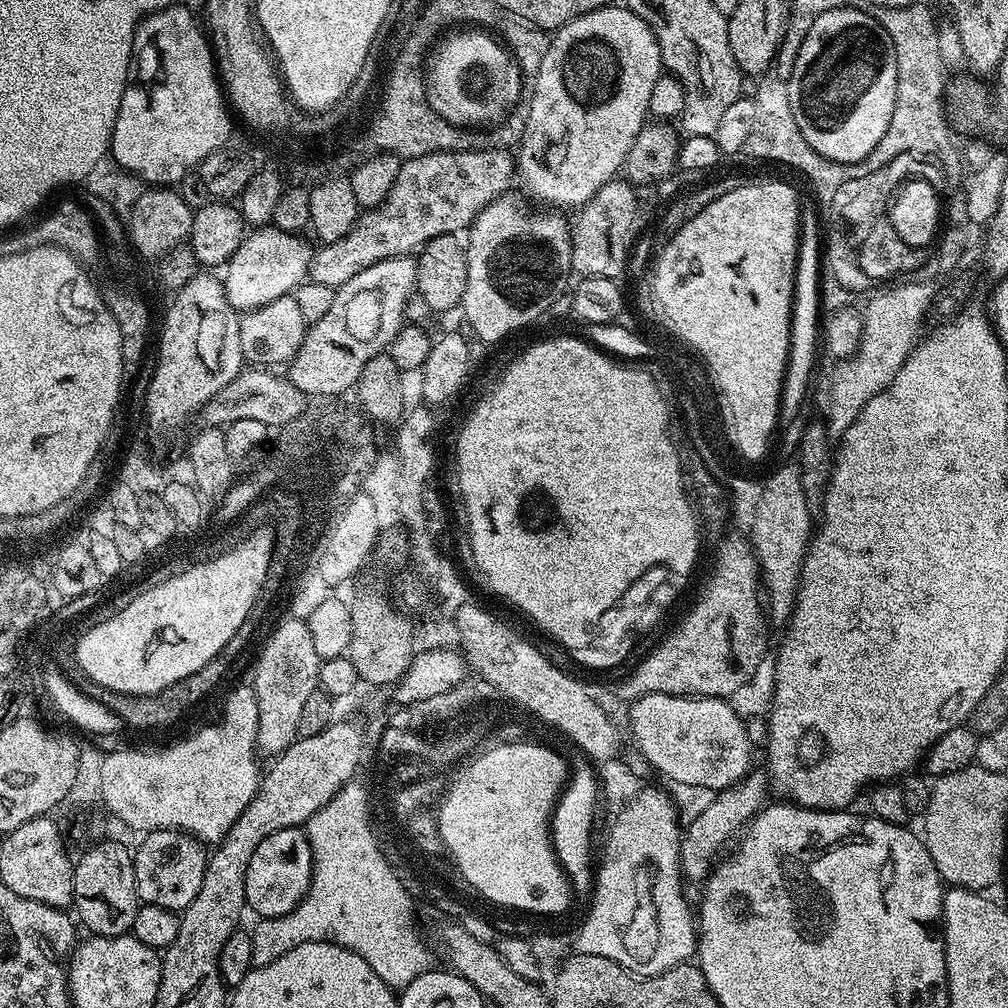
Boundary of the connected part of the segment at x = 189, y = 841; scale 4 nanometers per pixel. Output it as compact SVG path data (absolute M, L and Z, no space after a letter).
M171 828L149 832L141 840L144 841L134 848L132 857L140 903L162 906L177 914L183 913L190 902L194 902L198 890L202 890L202 878L206 874L209 857L205 845L189 832L177 832Z

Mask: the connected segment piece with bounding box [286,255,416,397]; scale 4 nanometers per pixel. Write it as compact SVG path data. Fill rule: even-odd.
M411 255L386 258L382 262L371 264L366 270L362 270L362 274L354 274L350 282L346 282L335 291L330 310L319 320L307 325L302 346L286 368L287 380L307 397L317 392L339 391L356 379L356 373L362 364L369 363L375 356L387 353L391 349L394 338L400 329L405 327L404 312L408 301L416 292L416 260Z

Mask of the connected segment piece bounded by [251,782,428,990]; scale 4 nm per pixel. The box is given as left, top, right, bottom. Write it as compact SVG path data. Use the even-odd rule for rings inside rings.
M349 782L341 788L333 800L326 802L318 814L310 817L306 825L308 841L312 847L312 884L302 902L290 914L270 916L257 919L256 928L251 929L254 946L253 965L257 968L274 962L274 958L282 958L286 950L294 950L294 946L302 946L302 942L330 942L342 946L346 950L354 950L358 958L366 958L370 970L382 978L389 988L401 990L428 971L428 954L421 948L416 936L412 934L408 921L409 909L407 896L400 891L400 885L392 879L392 873L385 868L380 853L373 847L364 822L364 794L355 782Z

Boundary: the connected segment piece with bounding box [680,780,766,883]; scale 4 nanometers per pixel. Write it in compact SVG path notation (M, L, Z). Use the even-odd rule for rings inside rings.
M740 781L729 785L729 787L717 791L713 798L696 816L692 822L692 827L685 829L684 837L680 842L680 866L681 875L688 881L703 883L712 875L719 857L719 850L724 842L728 841L730 836L738 829L743 829L763 807L762 798L766 792L758 782Z

